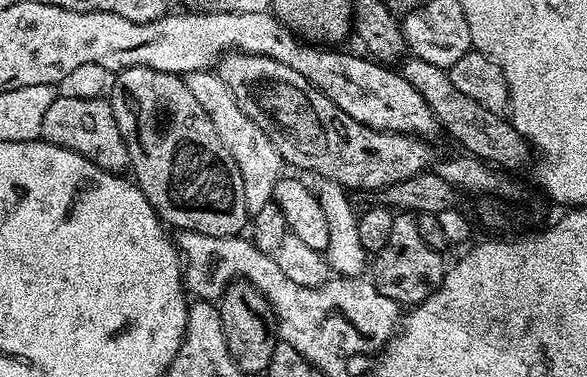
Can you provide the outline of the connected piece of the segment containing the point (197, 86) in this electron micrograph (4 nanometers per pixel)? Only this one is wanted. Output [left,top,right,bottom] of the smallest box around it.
[182,71,282,214]

